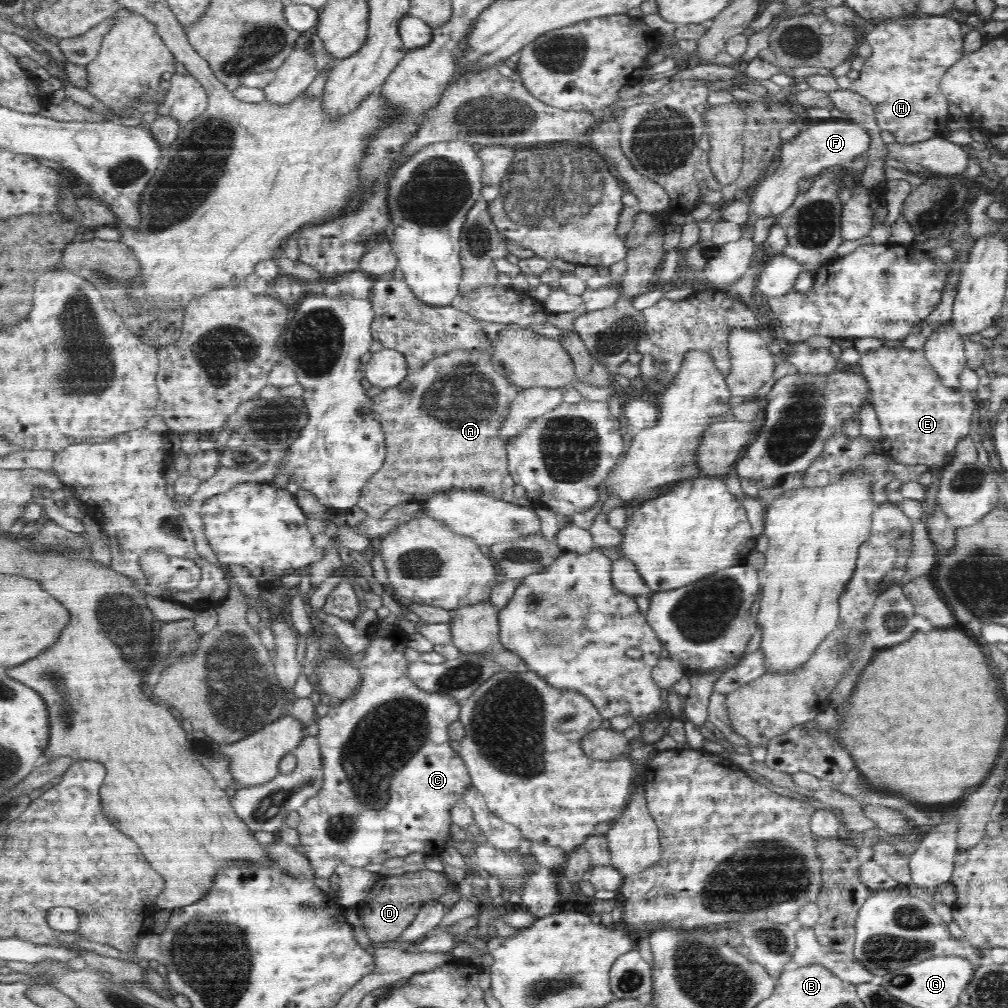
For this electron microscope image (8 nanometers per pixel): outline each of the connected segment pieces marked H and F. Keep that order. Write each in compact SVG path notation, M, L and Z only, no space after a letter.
M949 15L906 16L896 21L882 22L870 34L866 34L864 41L872 47L872 54L865 60L858 78L852 81L849 89L870 101L878 127L881 131L892 133L896 143L916 144L940 137L948 130L949 122L954 120L948 111L950 102L939 86L946 71L963 55L965 34L960 31L962 21L952 19Z
M830 118L820 120L818 124L812 124L812 126L802 124L797 136L791 141L783 142L780 164L775 172L769 177L763 176L753 187L754 190L749 190L750 211L756 213L756 220L768 215L776 217L786 212L794 204L800 192L798 189L800 180L810 180L812 176L820 174L824 168L830 168L836 164L848 164L856 156L864 154L870 144L872 144L870 134L853 121Z

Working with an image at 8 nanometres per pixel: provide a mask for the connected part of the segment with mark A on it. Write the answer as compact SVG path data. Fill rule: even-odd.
M482 322L491 348L488 351L470 352L454 350L436 358L422 370L409 371L400 385L372 397L372 404L363 412L370 414L382 424L386 436L386 462L360 490L356 506L368 513L369 517L381 519L392 506L400 502L426 500L434 492L442 490L476 490L490 494L494 499L511 502L514 498L515 482L507 468L507 441L499 436L500 426L508 416L509 407L518 396L518 388L504 375L498 374L491 362L493 344L508 325Z

